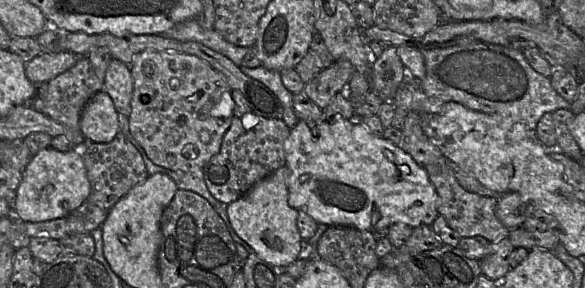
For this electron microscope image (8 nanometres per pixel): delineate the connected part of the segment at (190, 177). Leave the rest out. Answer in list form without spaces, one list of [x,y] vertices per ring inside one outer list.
[[[134,137],[131,138],[131,140],[129,141],[135,146],[135,148],[141,154],[149,176],[156,173],[168,175],[170,178],[174,180],[179,189],[193,191],[199,194],[200,196],[205,198],[212,205],[215,211],[219,214],[219,207],[221,207],[222,202],[214,198],[208,190],[204,180],[203,168],[196,169],[191,172],[181,172],[157,166],[150,160],[143,147]]]

